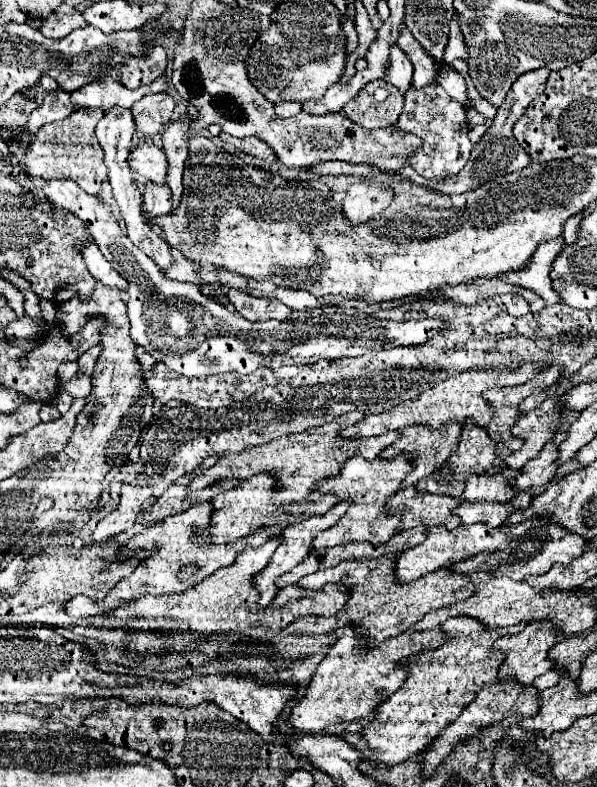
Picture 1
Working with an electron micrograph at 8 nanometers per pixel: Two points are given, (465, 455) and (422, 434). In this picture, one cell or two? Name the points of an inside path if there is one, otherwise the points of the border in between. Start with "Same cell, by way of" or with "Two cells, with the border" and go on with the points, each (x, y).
Two cells, with the border (422, 478), (440, 469), (443, 463), (451, 457), (453, 451), (457, 450), (461, 440), (461, 433), (464, 429), (464, 423)

